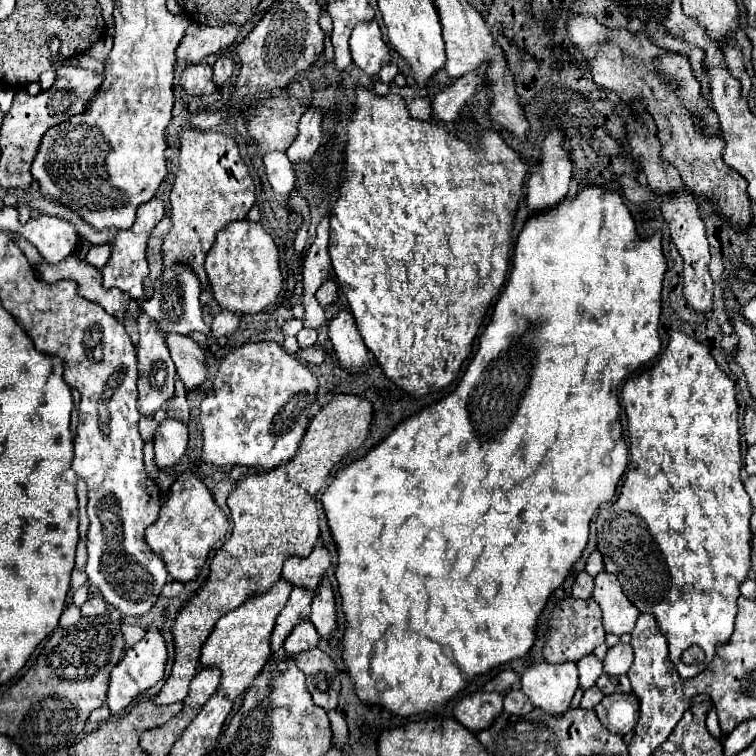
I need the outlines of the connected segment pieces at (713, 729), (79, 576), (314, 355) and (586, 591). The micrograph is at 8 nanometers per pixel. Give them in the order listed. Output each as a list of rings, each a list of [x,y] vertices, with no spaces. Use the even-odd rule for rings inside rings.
[[[712,707],[708,712],[705,722],[712,736],[714,736],[718,740],[722,740],[724,734],[718,725],[718,716],[715,707]]]
[[[72,572],[72,584],[70,584],[70,590],[68,590],[68,598],[66,598],[66,606],[70,606],[72,604],[72,598],[74,598],[74,594],[76,594],[76,590],[82,586],[82,584],[86,584],[88,582],[88,578],[86,578],[86,572]]]
[[[316,344],[316,346],[310,346],[310,348],[300,348],[298,356],[306,364],[322,364],[324,358],[326,358],[326,350]]]
[[[580,572],[572,584],[572,596],[574,598],[590,598],[594,590],[594,578],[586,572]]]

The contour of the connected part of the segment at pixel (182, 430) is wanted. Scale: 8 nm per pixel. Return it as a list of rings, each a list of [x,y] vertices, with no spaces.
[[[162,420],[154,436],[156,464],[160,470],[170,470],[184,456],[188,446],[188,428],[178,420]]]

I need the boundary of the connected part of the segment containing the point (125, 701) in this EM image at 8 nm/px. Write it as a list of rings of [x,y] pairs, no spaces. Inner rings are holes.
[[[150,626],[140,642],[124,650],[124,658],[112,670],[112,678],[108,686],[108,700],[106,700],[112,714],[120,714],[138,694],[142,694],[144,690],[152,688],[158,680],[162,680],[166,662],[168,662],[168,650],[166,650],[166,640],[162,636],[162,630],[156,626]]]

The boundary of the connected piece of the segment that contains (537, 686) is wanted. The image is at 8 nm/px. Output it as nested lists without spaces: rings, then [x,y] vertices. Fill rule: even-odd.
[[[538,662],[520,676],[520,690],[530,698],[536,708],[546,710],[546,714],[566,712],[576,688],[578,670],[574,662]]]

